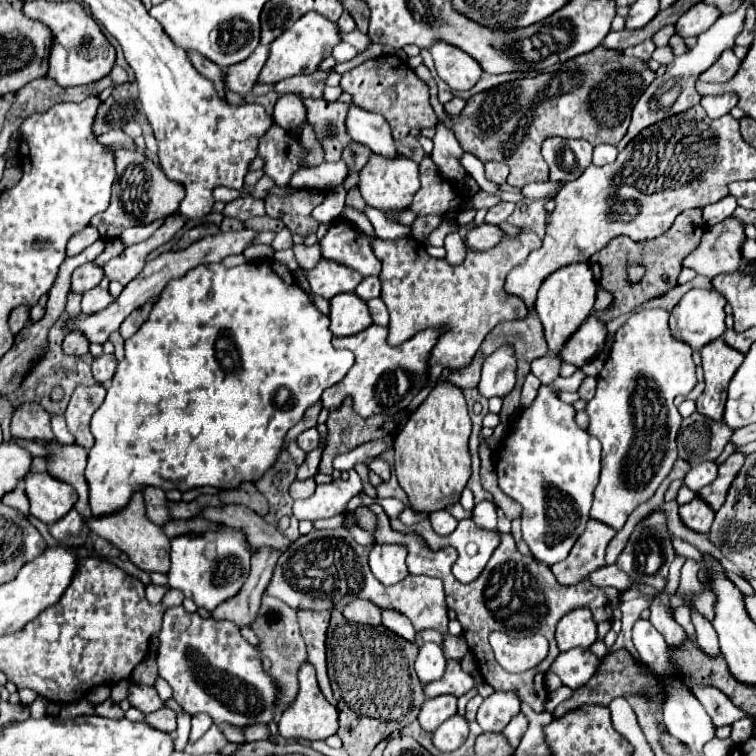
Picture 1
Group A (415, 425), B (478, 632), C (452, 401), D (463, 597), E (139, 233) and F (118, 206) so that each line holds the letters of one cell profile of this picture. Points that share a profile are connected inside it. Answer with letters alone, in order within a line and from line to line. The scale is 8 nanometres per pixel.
A C
B D
E
F

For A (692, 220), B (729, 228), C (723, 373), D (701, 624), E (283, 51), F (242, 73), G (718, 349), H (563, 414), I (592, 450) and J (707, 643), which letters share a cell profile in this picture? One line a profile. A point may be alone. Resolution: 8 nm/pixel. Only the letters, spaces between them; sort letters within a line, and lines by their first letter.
A
B
C G
D J
E
F
H I

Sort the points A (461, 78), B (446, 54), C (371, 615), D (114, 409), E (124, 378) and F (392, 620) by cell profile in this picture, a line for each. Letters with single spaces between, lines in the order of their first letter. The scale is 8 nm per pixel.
A B
C
D E
F

